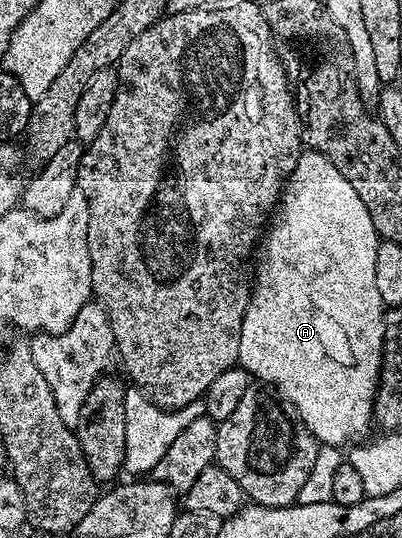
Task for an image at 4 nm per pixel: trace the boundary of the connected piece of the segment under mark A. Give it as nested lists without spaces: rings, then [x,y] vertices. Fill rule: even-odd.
[[[303,151],[292,170],[290,179],[284,185],[284,191],[272,213],[272,223],[261,241],[260,251],[256,256],[258,273],[255,271],[252,276],[250,305],[246,308],[240,330],[238,364],[245,372],[250,373],[255,381],[273,389],[293,409],[297,419],[301,420],[302,425],[314,435],[315,440],[329,442],[334,446],[350,446],[355,442],[365,441],[369,437],[366,435],[370,432],[370,424],[372,428],[374,393],[378,391],[378,377],[382,375],[382,344],[386,340],[384,305],[379,292],[376,291],[376,250],[379,243],[380,237],[376,226],[372,226],[368,206],[364,206],[356,190],[352,190],[352,182],[348,182],[348,178],[344,178],[344,174],[340,174],[340,170],[336,170],[336,166],[332,166],[330,160],[323,160],[319,152]]]

